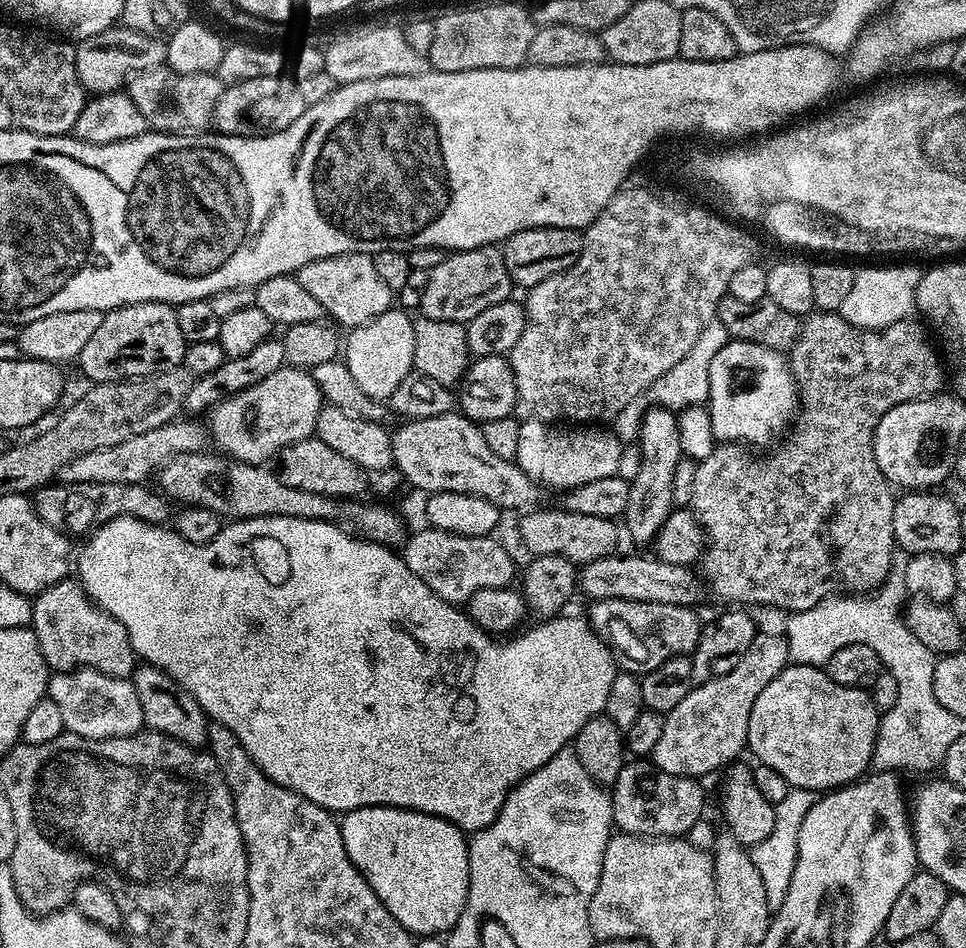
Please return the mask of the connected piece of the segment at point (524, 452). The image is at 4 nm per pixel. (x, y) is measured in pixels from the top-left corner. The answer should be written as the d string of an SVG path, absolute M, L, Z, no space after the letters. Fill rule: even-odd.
M525 420L518 430L518 448L515 461L534 483L545 489L567 490L582 486L586 482L594 482L594 478L610 478L615 476L618 470L618 458L622 444L611 431L603 432L600 428L603 427L557 426L555 423L542 420Z

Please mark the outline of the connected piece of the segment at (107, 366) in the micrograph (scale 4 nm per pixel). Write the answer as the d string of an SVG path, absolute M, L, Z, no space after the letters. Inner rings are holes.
M160 300L123 304L104 313L102 326L98 326L86 346L82 346L78 365L88 382L104 384L108 380L150 376L169 366L183 365L185 347L186 341L173 305Z

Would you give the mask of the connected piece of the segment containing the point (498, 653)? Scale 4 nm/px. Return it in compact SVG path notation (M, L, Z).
M119 516L110 522L99 525L85 540L88 541L85 542L84 549L81 552L79 549L78 559L74 564L75 575L90 599L99 608L106 610L114 618L118 618L118 622L122 622L122 626L126 626L126 634L130 634L130 642L134 646L137 657L143 663L153 664L155 668L160 668L170 678L174 678L174 682L182 685L196 699L198 706L202 706L202 710L209 721L226 726L226 730L230 730L230 734L234 734L234 738L238 738L238 742L246 750L246 754L250 754L250 758L275 784L280 784L283 788L289 788L298 794L302 794L310 802L327 808L333 814L343 814L352 812L355 808L369 808L379 804L383 808L414 808L418 812L434 814L438 818L448 820L454 826L458 826L461 832L465 834L481 832L483 828L488 828L494 823L496 815L502 810L509 792L521 780L525 780L531 772L542 767L554 754L561 752L563 748L569 747L575 741L578 730L582 730L582 726L586 726L586 722L591 720L593 716L599 716L603 713L606 706L606 694L610 694L610 682L614 682L618 671L612 649L604 643L598 633L592 630L592 626L587 619L575 620L572 616L557 614L540 622L537 628L532 628L529 632L514 637L513 640L506 640L510 638L493 638L475 624L468 616L467 611L461 610L457 605L448 604L442 598L438 598L438 594L434 594L434 590L430 590L430 586L426 586L426 582L422 582L422 578L418 578L413 574L410 566L406 566L403 555L396 553L395 556L392 553L395 551L391 547L375 544L372 540L361 540L359 536L349 534L343 527L332 522L286 518L285 516L252 516L248 520L232 520L225 523L221 527L220 533L210 542L195 544L194 542L186 542L186 538L182 538L171 527L164 524L151 524L133 516Z

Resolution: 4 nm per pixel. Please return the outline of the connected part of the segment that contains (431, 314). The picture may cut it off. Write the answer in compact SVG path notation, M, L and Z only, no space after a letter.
M496 246L448 252L438 266L429 269L423 280L419 315L455 324L464 324L486 307L509 299L514 291L512 279L504 265L503 251Z

